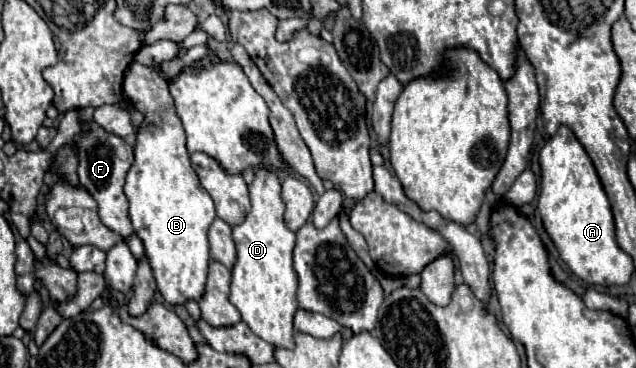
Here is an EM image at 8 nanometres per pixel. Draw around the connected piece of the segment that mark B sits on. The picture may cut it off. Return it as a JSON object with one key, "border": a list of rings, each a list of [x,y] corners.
{"border":[[[133,62],[123,80],[123,94],[133,108],[145,112],[145,122],[137,128],[135,162],[125,182],[133,232],[145,246],[145,254],[163,300],[173,306],[199,300],[205,290],[211,260],[207,230],[215,220],[213,200],[207,190],[201,188],[199,178],[191,168],[185,148],[185,132],[179,118],[163,120],[157,116],[157,110],[163,104],[173,106],[167,82],[157,74],[157,70]]]}

